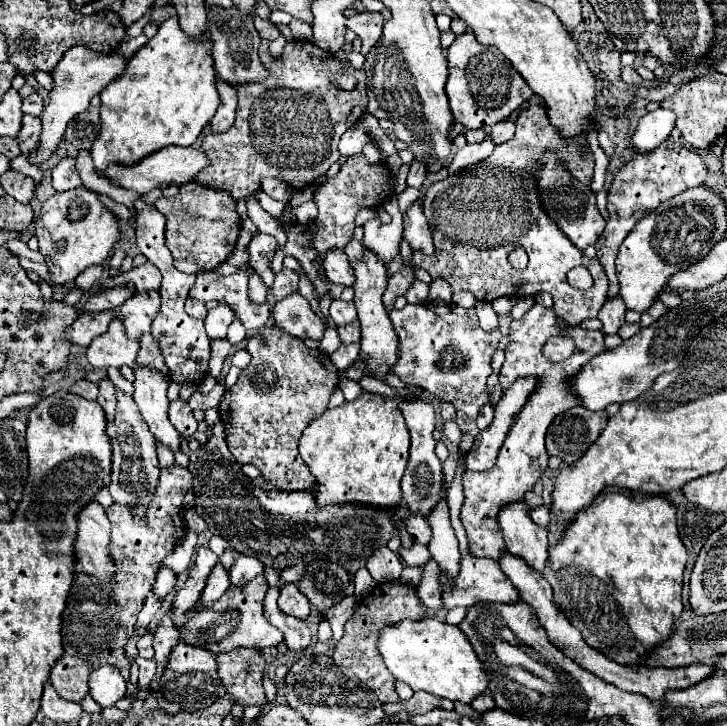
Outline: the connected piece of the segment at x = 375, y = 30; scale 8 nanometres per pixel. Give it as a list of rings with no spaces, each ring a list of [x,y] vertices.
[[[365,12],[365,14],[353,14],[353,16],[349,16],[347,18],[347,28],[351,30],[351,32],[355,32],[359,38],[361,38],[361,42],[363,42],[363,46],[361,46],[361,54],[365,56],[371,48],[373,48],[373,44],[381,38],[381,28],[383,28],[383,16],[379,14],[379,12],[375,12],[375,14],[371,14],[371,12]]]

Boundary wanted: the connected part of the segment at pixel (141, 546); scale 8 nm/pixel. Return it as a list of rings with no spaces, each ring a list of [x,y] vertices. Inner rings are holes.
[[[179,464],[161,468],[159,486],[143,518],[133,514],[135,504],[113,502],[105,510],[107,518],[111,520],[109,556],[115,562],[115,574],[111,580],[97,580],[85,572],[75,572],[67,606],[61,616],[61,636],[65,652],[51,668],[51,684],[61,698],[69,702],[81,702],[89,692],[87,678],[93,668],[99,668],[103,662],[129,662],[125,660],[123,648],[129,636],[133,636],[135,632],[141,604],[151,592],[151,586],[165,556],[175,550],[175,544],[185,534],[181,512],[183,498],[191,490],[191,478],[191,472],[187,468],[181,468]],[[115,654],[121,660],[115,660]]]

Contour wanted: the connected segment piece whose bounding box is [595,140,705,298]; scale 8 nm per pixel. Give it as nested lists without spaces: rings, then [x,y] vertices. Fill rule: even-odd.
[[[665,140],[657,150],[633,158],[629,164],[625,164],[613,178],[611,190],[609,190],[609,222],[603,232],[603,236],[597,240],[595,250],[597,258],[605,270],[605,276],[609,278],[609,298],[615,298],[619,294],[619,284],[615,276],[615,254],[625,236],[633,230],[633,226],[645,218],[649,212],[653,212],[661,202],[681,194],[683,190],[701,186],[705,180],[705,162],[699,154],[687,150],[679,142]]]

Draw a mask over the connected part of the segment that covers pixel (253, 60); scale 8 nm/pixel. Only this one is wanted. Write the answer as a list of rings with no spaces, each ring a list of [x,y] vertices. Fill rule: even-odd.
[[[211,6],[211,18],[209,18],[209,38],[211,38],[211,56],[215,70],[233,86],[261,80],[265,76],[265,68],[261,68],[257,50],[261,38],[257,36],[257,30],[253,28],[253,20],[245,16],[243,12],[237,12],[237,8],[221,8],[221,6]]]

